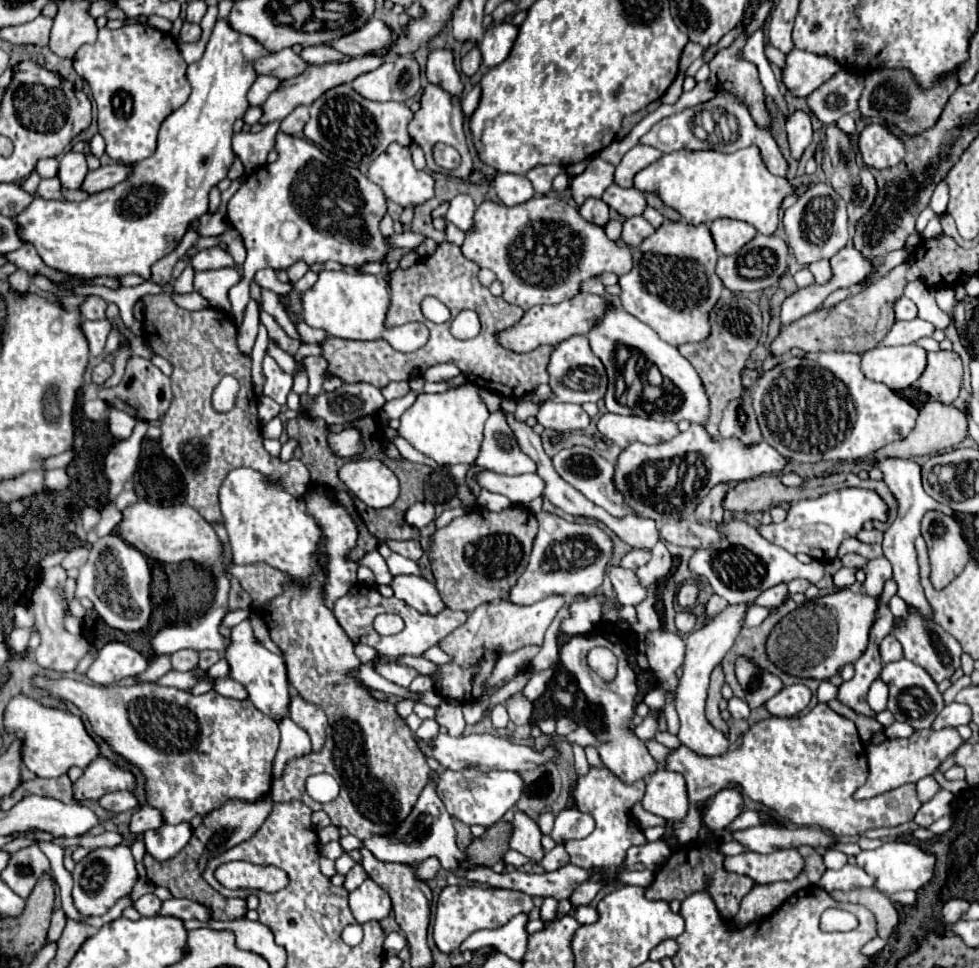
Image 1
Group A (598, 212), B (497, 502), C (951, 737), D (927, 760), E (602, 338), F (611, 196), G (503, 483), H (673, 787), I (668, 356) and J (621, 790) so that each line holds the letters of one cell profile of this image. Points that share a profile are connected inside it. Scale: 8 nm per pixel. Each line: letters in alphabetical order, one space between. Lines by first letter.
A
B
C D
E I
F
G
H
J

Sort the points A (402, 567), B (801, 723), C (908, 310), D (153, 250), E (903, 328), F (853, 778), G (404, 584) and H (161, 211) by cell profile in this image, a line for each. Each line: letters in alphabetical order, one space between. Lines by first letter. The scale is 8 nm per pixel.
A
B F
C
D H
E
G

